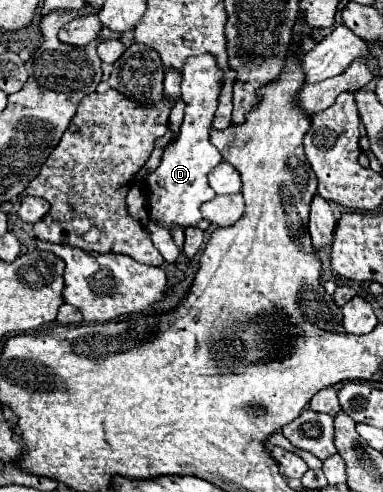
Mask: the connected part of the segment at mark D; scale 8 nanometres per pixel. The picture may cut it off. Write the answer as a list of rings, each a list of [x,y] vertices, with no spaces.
[[[208,53],[188,57],[182,67],[182,75],[184,75],[182,99],[186,103],[186,115],[180,129],[180,137],[172,145],[168,145],[160,167],[146,179],[148,213],[152,221],[158,221],[148,225],[148,233],[152,235],[152,241],[156,249],[162,253],[166,263],[174,263],[180,255],[180,249],[170,237],[170,227],[172,225],[186,227],[202,219],[200,205],[216,195],[208,185],[208,173],[222,161],[222,155],[210,143],[212,115],[216,111],[216,103],[220,97],[220,83],[224,83],[224,75],[220,75],[216,57]]]

